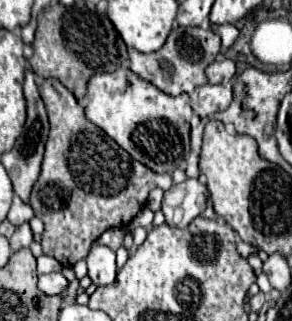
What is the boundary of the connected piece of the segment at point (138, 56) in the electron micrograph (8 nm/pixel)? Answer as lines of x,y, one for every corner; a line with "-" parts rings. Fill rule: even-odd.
174,27
164,47
154,53
140,53
136,49
128,49
130,69
138,77
142,77
144,81
150,81
152,85
156,85
160,91
168,95
188,93
200,85
206,85
208,79
204,75
204,69
216,59
218,53
220,53
218,35
202,27

